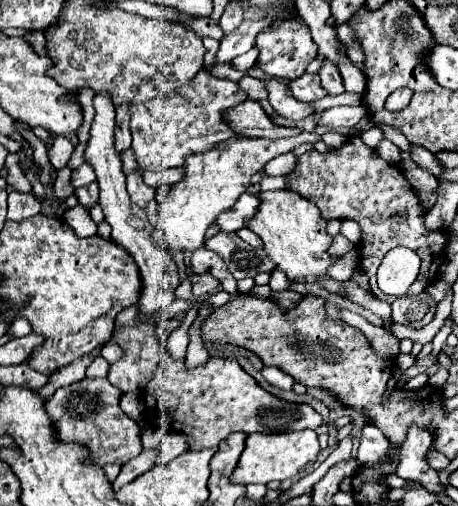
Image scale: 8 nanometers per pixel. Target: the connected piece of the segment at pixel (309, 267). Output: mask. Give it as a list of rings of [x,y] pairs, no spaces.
[[[266,190],[258,192],[258,198],[260,206],[246,222],[246,228],[254,230],[262,238],[264,250],[268,250],[268,256],[276,262],[278,270],[282,270],[290,280],[316,284],[318,278],[326,276],[328,266],[334,262],[328,254],[332,238],[326,234],[326,222],[320,218],[316,206],[292,190]]]

